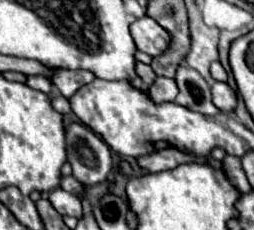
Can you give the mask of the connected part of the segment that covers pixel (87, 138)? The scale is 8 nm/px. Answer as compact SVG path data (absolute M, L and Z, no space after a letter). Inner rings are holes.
M72 123L66 129L66 153L72 165L72 175L82 185L100 185L112 169L110 147L82 123Z

